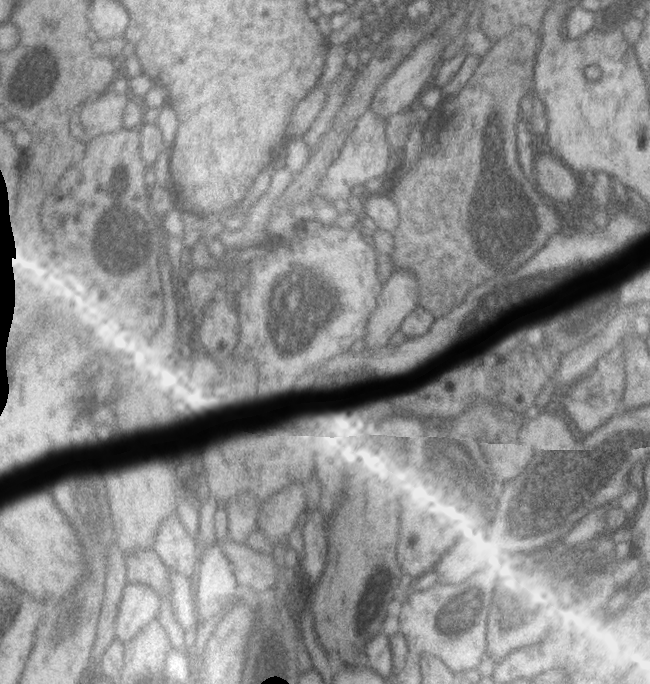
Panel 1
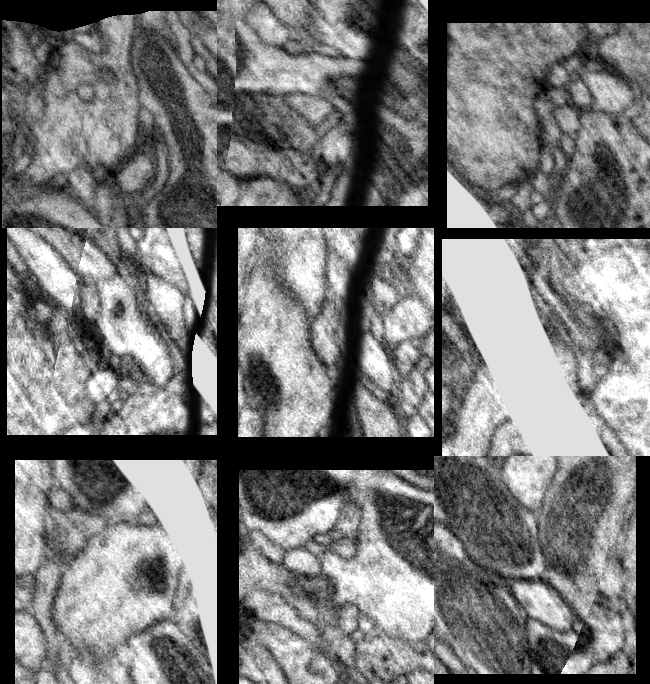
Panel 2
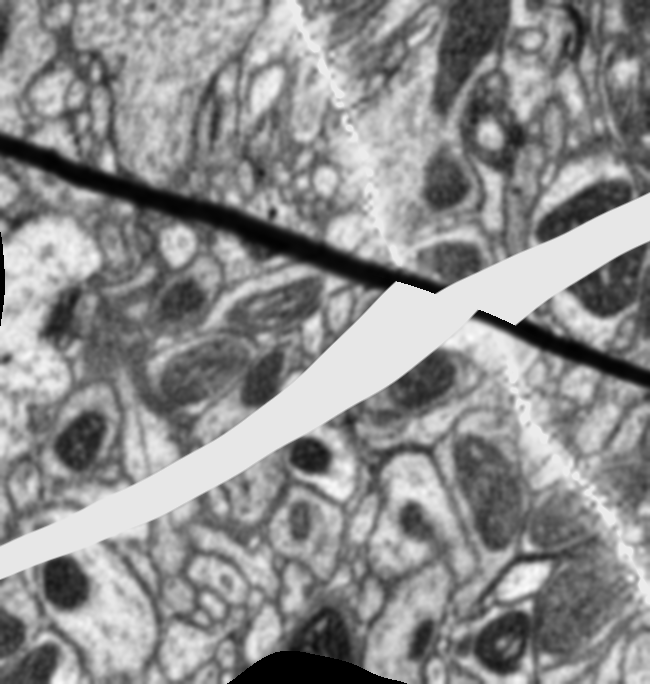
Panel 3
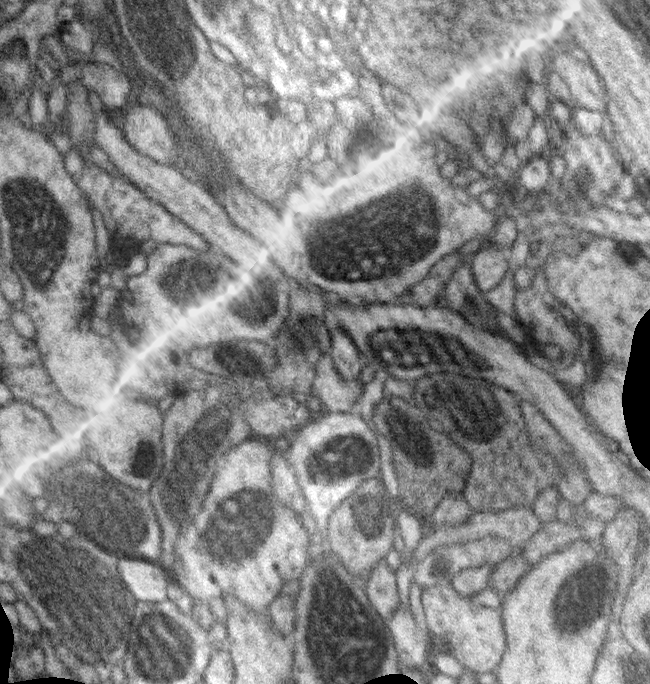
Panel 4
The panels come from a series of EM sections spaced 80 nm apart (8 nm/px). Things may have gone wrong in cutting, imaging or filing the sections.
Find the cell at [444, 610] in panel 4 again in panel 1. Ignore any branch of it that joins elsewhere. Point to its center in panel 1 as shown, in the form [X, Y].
[139, 603]

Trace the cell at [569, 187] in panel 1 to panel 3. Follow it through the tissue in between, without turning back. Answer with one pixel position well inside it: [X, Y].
[489, 135]

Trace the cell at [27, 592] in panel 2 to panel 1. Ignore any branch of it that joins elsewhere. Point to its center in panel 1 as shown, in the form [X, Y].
[147, 569]

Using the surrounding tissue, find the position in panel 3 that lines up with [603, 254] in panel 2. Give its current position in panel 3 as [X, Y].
[68, 226]

